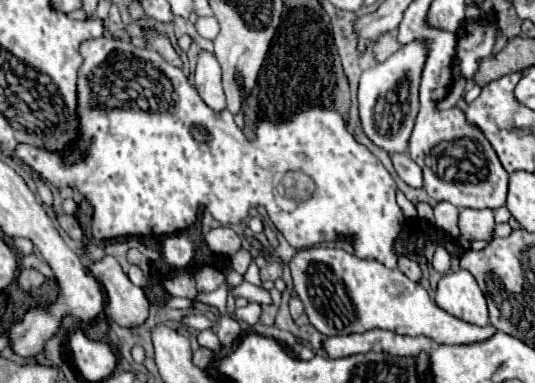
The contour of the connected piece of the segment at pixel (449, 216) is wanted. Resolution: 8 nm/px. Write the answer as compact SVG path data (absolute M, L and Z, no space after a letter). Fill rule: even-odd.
M446 201L438 203L434 207L434 217L436 217L436 225L440 229L444 229L446 233L450 233L452 237L458 237L458 207L448 205Z

